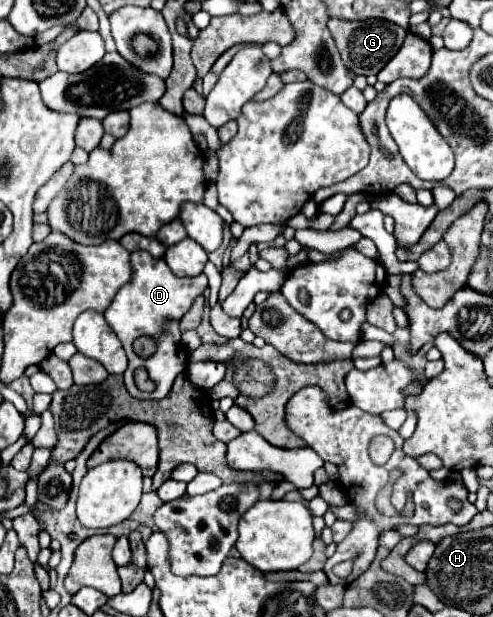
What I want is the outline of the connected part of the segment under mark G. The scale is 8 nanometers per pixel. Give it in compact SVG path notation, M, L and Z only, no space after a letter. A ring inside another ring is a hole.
M330 19L328 29L332 31L332 37L336 39L336 47L342 55L342 61L346 67L352 69L356 75L378 75L378 71L398 53L402 47L402 41L406 37L406 29L390 23L390 21L342 21L342 19ZM350 37L352 37L352 55L350 55Z

